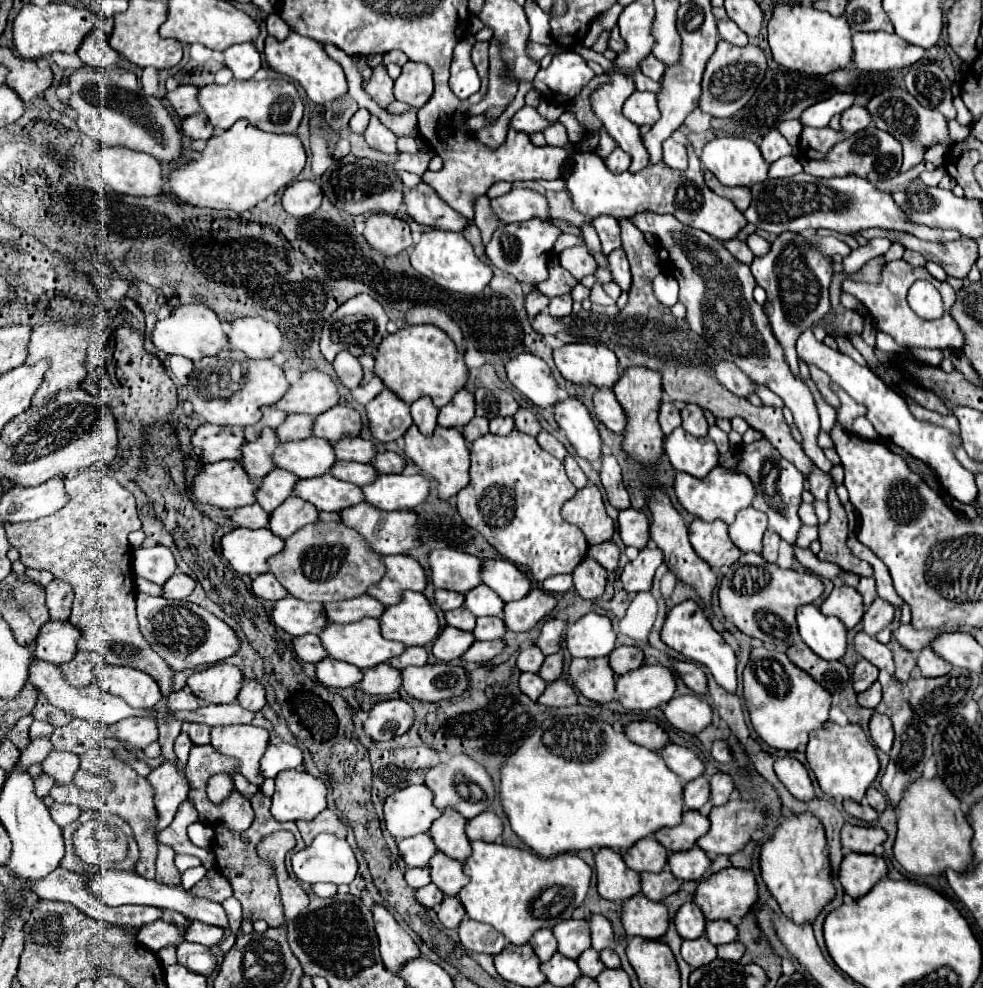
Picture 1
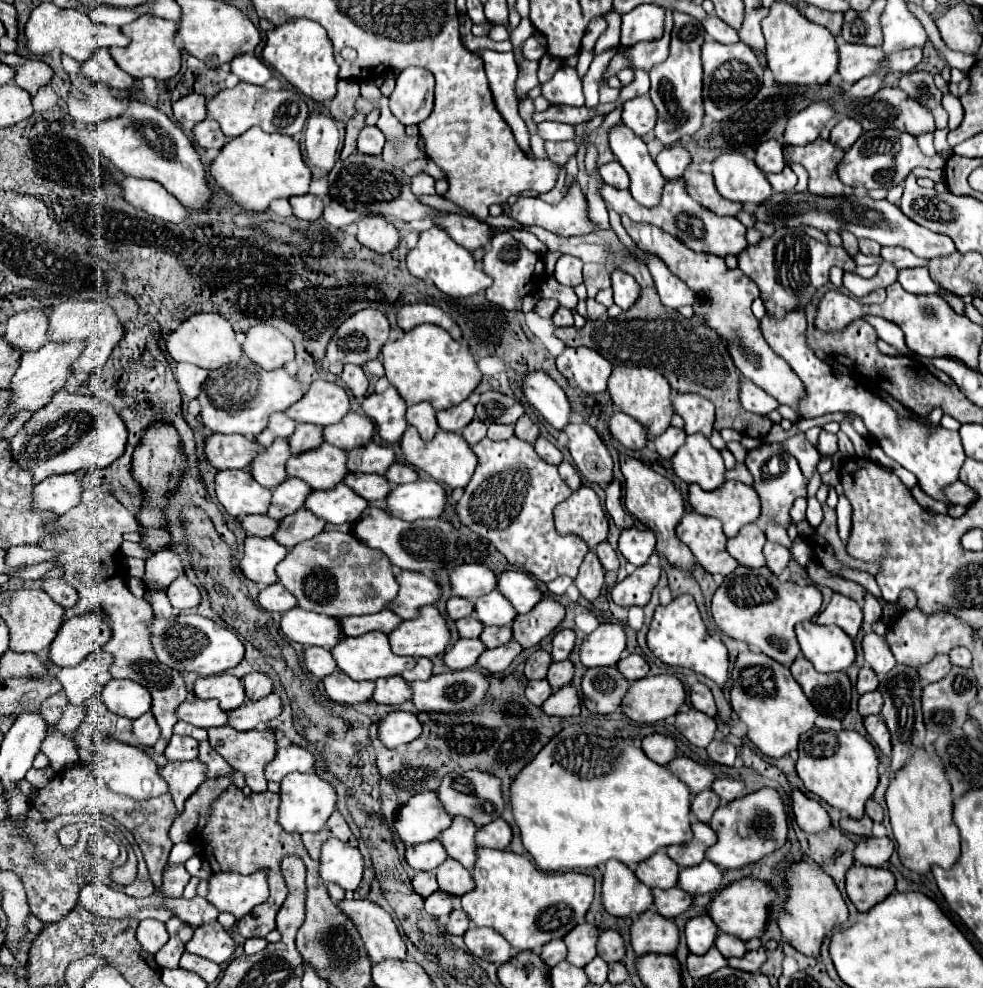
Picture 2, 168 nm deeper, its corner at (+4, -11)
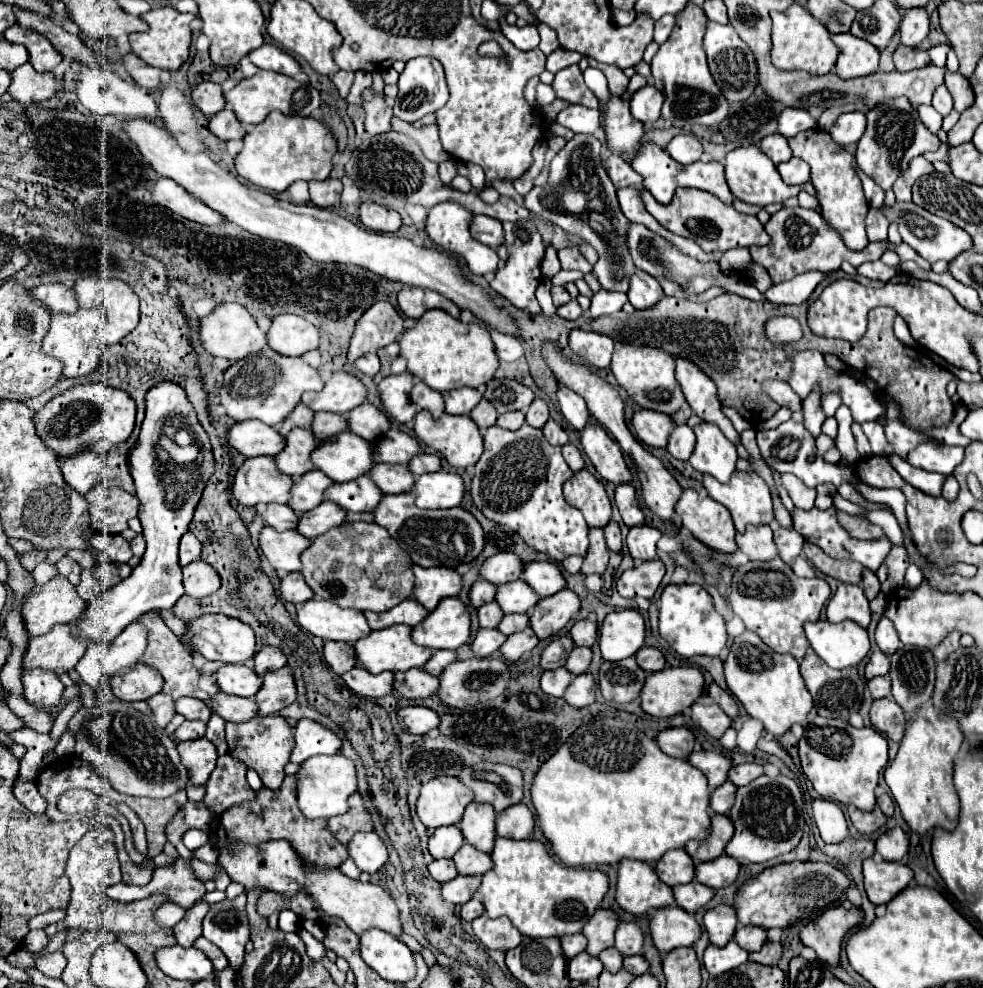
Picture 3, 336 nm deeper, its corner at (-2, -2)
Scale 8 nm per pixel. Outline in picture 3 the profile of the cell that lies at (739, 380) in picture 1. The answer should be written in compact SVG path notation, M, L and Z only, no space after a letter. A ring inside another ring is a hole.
M768 380L768 382L764 384L764 392L766 392L772 400L776 400L780 406L790 408L792 412L798 412L798 410L800 410L802 400L800 400L800 396L796 396L796 392L792 392L792 388L790 388L788 382Z

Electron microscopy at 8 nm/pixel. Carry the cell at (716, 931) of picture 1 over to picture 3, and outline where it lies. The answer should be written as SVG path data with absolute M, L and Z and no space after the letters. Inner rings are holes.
M738 926L734 940L748 952L756 952L768 942L766 930L758 928L758 926Z

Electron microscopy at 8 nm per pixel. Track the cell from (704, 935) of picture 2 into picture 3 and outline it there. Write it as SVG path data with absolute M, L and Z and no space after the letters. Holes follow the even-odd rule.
M720 904L716 908L710 908L704 914L704 926L710 934L710 942L716 946L726 946L736 932L738 926L738 918L734 912L734 906L726 906Z

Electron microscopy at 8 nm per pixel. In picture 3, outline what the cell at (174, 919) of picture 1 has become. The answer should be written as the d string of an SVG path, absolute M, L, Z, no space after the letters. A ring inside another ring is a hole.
M204 900L196 902L192 908L186 910L186 916L174 926L174 936L176 936L176 942L184 948L192 946L194 940L202 934L202 920L208 912L208 904L204 904Z

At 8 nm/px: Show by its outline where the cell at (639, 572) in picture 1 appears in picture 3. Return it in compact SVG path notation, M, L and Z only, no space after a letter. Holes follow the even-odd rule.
M660 560L642 562L640 566L634 566L626 570L618 578L618 592L624 598L652 598L656 588L660 586L664 576L664 564Z

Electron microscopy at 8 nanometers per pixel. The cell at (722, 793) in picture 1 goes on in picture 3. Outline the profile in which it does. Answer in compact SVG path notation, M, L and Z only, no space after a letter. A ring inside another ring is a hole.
M746 762L746 764L738 764L738 766L734 766L734 768L728 772L728 780L734 782L736 786L746 786L746 784L750 784L752 780L756 780L756 778L762 776L762 774L764 774L762 764Z

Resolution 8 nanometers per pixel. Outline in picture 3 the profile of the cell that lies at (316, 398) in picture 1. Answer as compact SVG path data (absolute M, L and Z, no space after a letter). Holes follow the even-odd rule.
M334 372L320 392L306 392L302 402L314 412L336 412L348 414L352 408L366 400L366 386L360 378L348 372Z

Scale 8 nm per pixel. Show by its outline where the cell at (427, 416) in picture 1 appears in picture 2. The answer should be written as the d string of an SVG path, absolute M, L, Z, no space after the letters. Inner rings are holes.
M428 401L410 405L406 411L406 421L408 421L408 425L414 425L418 429L422 441L432 441L432 437L438 431L436 411L432 409L432 405Z

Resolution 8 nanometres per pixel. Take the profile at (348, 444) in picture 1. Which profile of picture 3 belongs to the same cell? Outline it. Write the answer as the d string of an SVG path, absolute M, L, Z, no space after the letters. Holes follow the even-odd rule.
M392 428L384 440L376 442L374 460L390 464L408 464L408 460L412 460L412 456L418 456L420 452L422 446L416 438L398 428Z

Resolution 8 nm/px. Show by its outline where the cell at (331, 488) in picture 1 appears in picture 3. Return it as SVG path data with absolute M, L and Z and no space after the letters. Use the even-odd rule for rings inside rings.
M360 476L358 480L344 484L332 484L324 494L346 512L374 512L380 496L384 496L368 476Z

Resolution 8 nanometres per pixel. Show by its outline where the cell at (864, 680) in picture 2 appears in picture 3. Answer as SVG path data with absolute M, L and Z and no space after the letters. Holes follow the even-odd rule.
M874 650L868 664L866 664L866 678L874 678L874 676L882 676L882 674L888 674L890 670L890 662L888 662L888 656L884 656L884 652L880 650Z

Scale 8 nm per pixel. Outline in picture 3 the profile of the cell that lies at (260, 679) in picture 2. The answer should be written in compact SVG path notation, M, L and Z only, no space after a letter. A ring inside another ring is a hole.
M264 646L256 656L254 656L254 668L256 668L256 672L260 674L260 676L264 676L266 672L272 672L272 670L278 670L278 668L282 668L286 662L288 662L288 658L286 658L286 654L280 650L280 648L276 648L276 646Z

